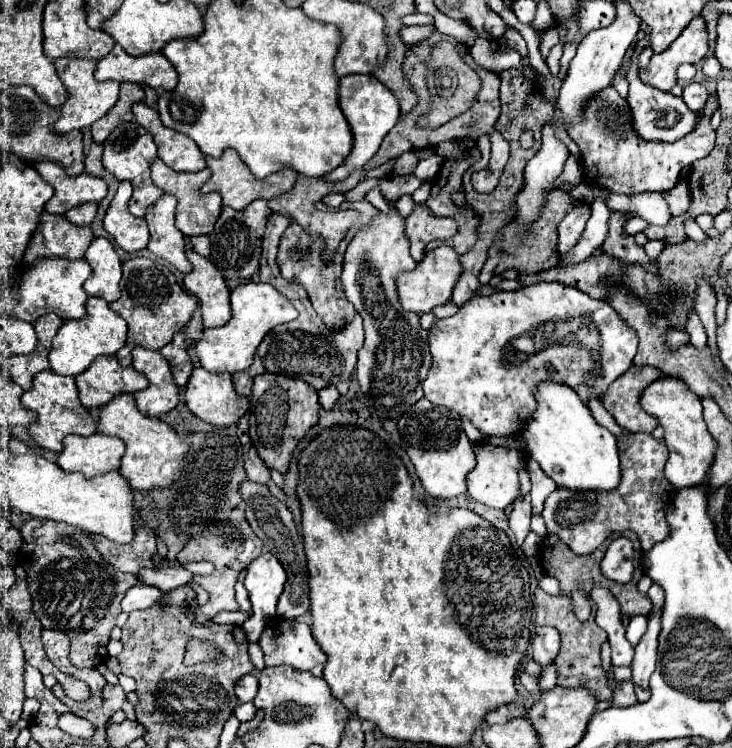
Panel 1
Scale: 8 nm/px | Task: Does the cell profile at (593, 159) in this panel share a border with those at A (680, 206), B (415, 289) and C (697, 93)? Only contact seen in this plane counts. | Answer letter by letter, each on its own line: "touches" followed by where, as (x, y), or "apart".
A: touches (672, 187)
B: apart
C: touches (705, 104)

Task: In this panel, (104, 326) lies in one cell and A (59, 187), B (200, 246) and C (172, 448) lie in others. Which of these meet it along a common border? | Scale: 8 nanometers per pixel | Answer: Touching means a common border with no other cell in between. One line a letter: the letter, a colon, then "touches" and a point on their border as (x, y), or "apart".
A: apart
B: apart
C: apart

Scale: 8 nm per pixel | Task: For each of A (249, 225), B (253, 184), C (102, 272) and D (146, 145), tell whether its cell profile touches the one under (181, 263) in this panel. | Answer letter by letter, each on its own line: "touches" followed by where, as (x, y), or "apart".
A: apart
B: apart
C: apart
D: touches (152, 204)

